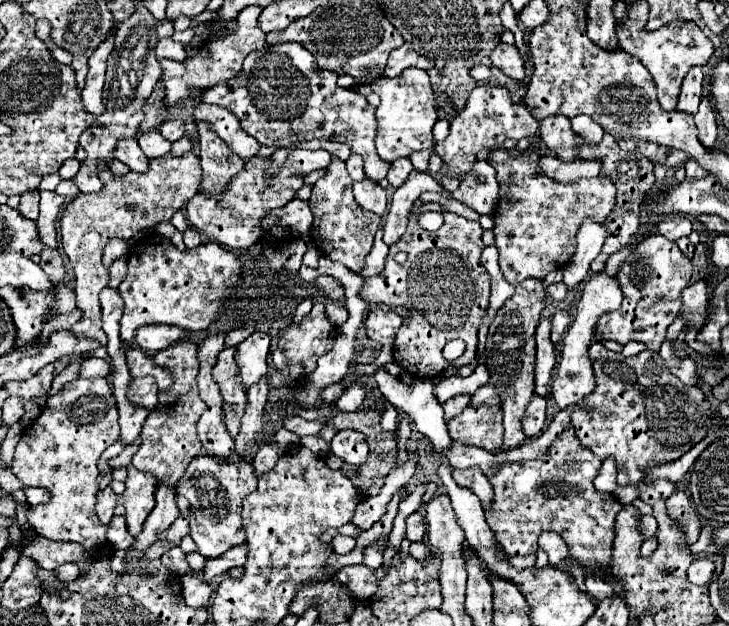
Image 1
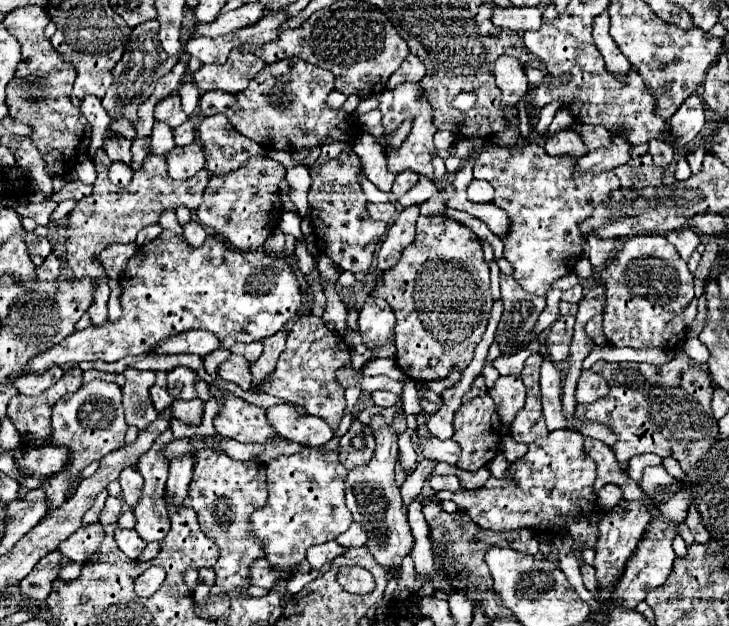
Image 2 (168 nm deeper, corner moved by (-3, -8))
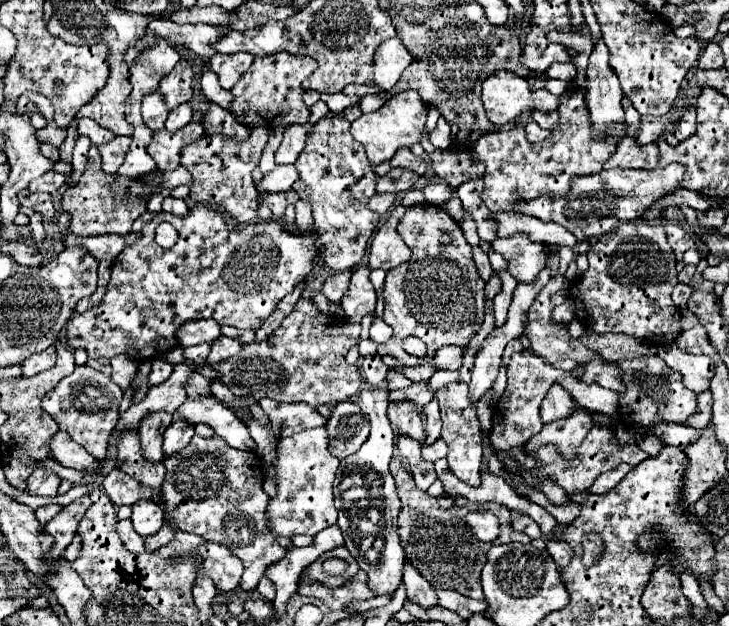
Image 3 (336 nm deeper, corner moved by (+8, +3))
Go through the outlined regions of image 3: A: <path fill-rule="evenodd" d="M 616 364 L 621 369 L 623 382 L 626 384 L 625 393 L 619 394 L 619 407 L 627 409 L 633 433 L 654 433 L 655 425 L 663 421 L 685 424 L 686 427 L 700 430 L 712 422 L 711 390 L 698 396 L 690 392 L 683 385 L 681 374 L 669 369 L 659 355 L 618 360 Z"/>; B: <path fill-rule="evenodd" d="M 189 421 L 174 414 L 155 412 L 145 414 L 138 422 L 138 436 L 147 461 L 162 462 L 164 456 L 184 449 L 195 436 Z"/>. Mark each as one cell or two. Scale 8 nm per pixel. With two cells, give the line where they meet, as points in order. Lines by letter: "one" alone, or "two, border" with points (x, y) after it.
A: two, border (698, 396), (696, 398), (695, 411), (684, 423)
B: two, border (175, 416), (163, 434), (162, 449), (164, 455)

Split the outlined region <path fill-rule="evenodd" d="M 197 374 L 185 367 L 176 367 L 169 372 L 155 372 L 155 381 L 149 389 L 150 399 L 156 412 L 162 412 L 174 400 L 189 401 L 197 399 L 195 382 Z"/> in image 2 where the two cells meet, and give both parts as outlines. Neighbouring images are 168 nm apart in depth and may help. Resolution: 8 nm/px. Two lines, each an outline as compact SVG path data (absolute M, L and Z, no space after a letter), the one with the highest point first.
M176 367L166 372L165 380L169 396L172 396L172 399L183 401L197 399L195 391L197 374L194 370L187 367Z
M155 372L155 381L149 389L150 399L156 412L162 412L169 406L172 407L174 399L169 396L167 389L167 381L165 380L166 372Z

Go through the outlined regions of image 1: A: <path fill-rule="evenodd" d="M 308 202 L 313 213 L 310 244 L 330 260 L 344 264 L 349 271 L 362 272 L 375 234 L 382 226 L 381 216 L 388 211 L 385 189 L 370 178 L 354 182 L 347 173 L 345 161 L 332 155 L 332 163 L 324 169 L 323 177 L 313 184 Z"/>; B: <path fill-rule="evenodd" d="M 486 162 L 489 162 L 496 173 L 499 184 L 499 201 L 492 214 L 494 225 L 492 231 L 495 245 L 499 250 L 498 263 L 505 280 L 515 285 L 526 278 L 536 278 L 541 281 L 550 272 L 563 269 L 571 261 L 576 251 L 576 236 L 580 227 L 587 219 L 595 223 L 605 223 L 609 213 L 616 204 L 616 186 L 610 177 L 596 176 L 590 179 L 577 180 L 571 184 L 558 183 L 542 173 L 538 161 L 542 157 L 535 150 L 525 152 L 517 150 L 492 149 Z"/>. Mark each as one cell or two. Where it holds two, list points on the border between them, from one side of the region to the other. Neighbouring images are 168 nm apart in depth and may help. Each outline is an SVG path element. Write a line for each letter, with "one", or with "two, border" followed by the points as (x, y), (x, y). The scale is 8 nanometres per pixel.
A: two, border (354, 182), (351, 187), (354, 199), (363, 208), (376, 213), (380, 217)
B: one

